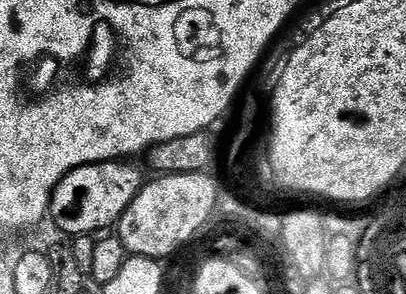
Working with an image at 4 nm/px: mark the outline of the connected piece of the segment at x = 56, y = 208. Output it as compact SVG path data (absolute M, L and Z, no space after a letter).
M135 163L87 164L67 172L52 192L50 220L56 223L57 230L65 232L68 238L75 238L100 234L111 229L108 228L111 224L112 227L119 225L122 214L146 183L132 164Z

